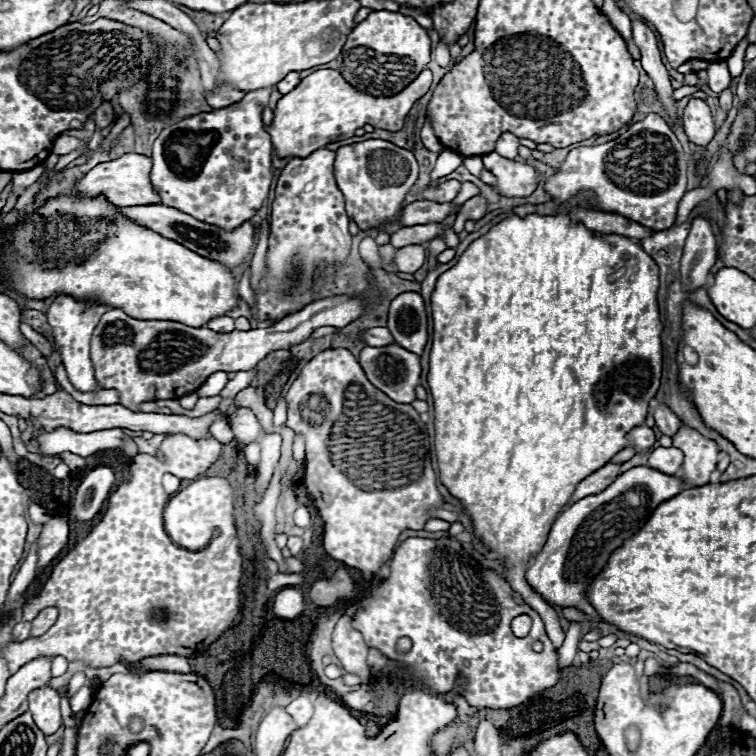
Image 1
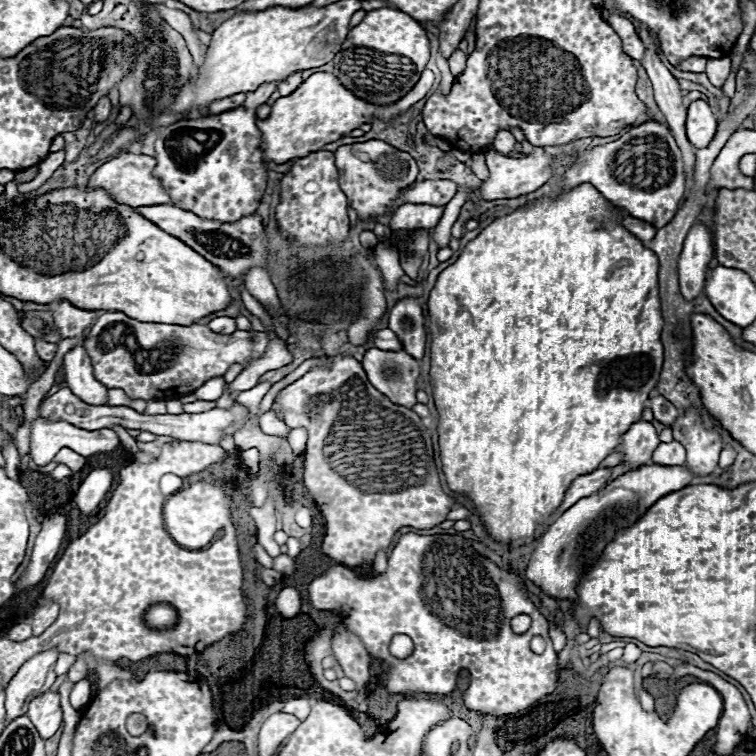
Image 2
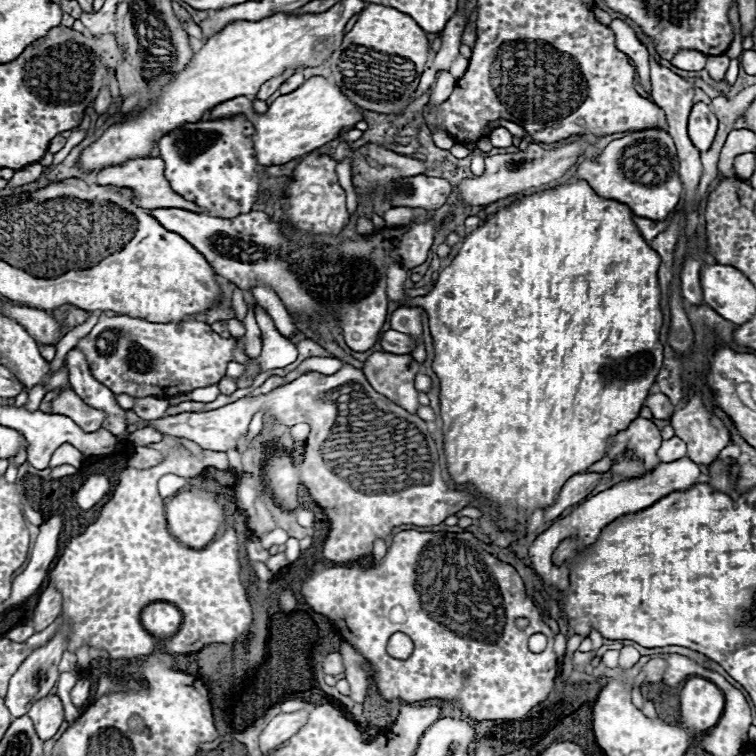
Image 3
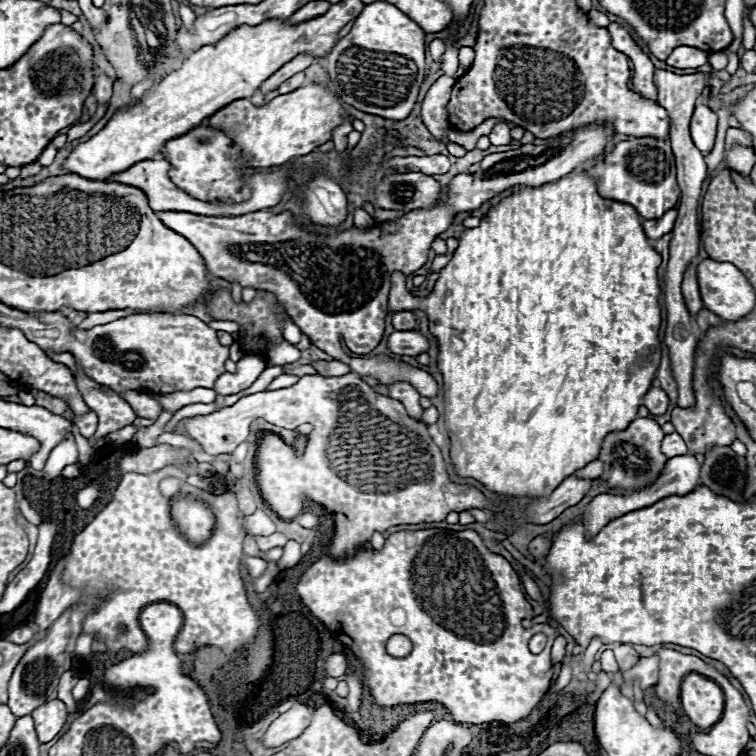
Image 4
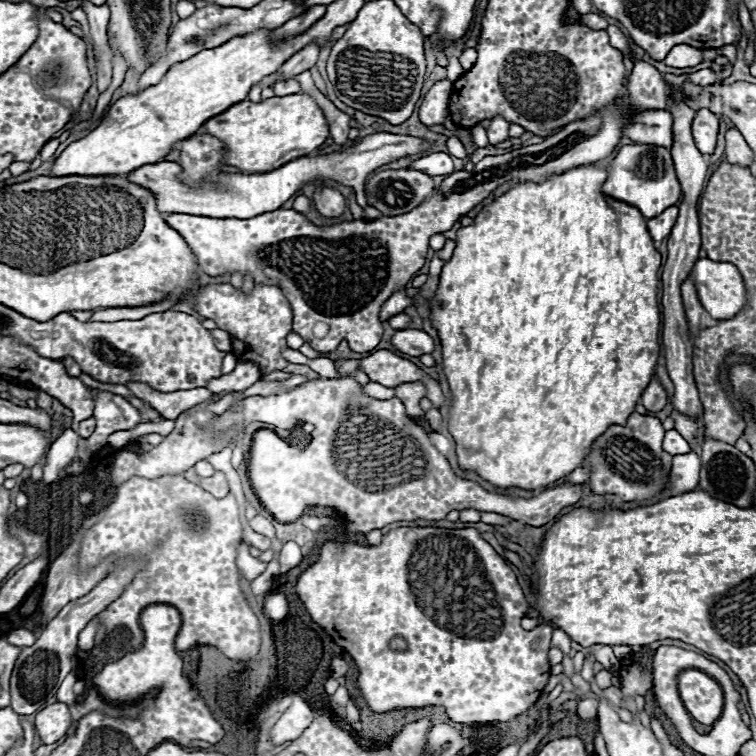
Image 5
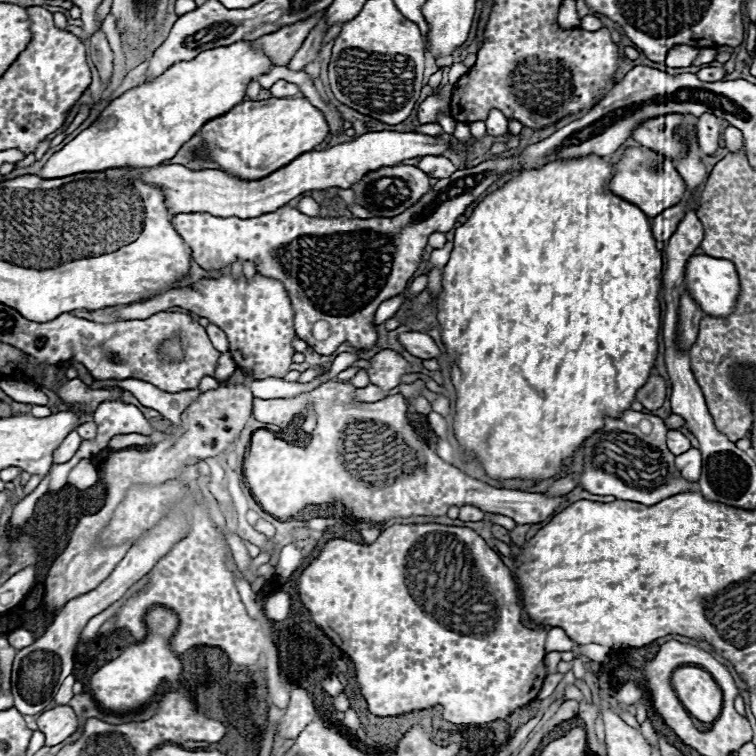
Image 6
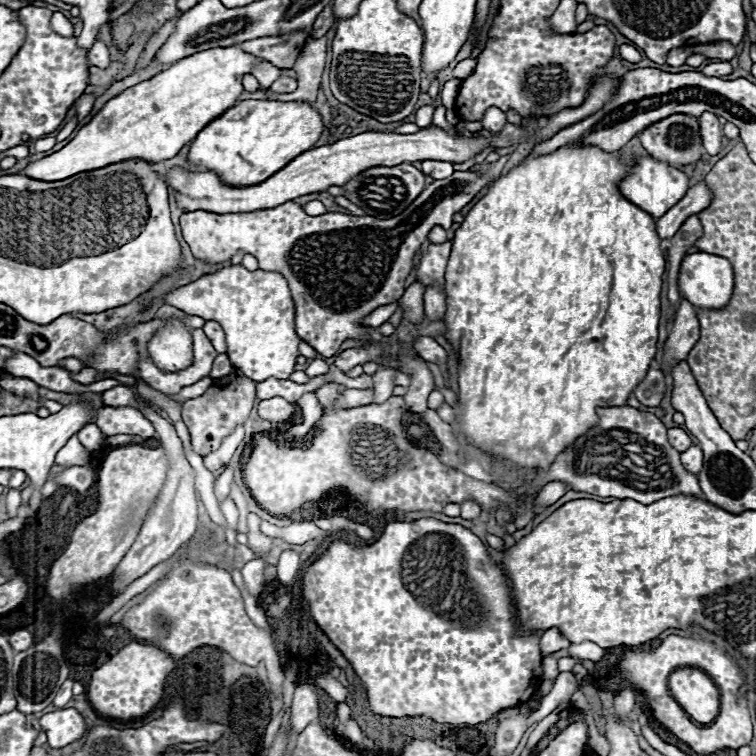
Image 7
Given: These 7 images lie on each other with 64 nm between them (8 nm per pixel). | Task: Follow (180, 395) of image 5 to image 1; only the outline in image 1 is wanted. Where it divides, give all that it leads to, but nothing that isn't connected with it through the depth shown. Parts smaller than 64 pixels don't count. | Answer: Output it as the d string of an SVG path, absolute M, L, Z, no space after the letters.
M216 372L212 374L200 388L198 388L198 396L200 398L212 398L212 396L218 396L222 392L222 388L226 386L228 378L226 378L226 372Z

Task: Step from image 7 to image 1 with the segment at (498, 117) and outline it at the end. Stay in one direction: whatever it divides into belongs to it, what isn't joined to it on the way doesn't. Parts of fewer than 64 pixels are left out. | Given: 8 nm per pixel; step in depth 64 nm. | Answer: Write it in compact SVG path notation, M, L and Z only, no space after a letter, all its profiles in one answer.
M504 132L504 134L498 138L494 150L496 150L500 156L504 156L504 158L514 158L514 156L518 154L518 146L520 146L518 138L512 136L510 132Z

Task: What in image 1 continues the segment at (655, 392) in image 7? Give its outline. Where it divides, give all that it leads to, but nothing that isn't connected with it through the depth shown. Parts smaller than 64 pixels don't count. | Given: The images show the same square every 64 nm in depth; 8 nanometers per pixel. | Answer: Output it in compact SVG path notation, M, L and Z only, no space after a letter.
M658 404L656 410L654 410L654 420L656 420L656 426L660 428L662 434L668 434L668 436L674 436L676 434L676 428L680 428L680 418L666 406L666 404Z

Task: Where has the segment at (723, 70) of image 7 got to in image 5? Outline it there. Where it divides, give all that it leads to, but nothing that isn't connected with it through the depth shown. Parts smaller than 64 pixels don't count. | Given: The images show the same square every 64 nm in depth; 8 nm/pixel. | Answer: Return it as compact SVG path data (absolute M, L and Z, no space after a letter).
M706 68L706 70L698 70L698 72L690 74L688 78L690 78L692 82L696 82L696 84L702 84L702 86L706 86L706 84L714 84L718 76L716 76L716 72L714 72L714 70Z

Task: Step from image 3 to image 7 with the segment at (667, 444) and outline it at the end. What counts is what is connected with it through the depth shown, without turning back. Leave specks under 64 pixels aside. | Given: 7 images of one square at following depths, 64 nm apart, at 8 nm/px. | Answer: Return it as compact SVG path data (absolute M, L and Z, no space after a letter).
M670 428L668 430L668 440L670 440L670 444L678 450L678 452L684 452L684 450L688 450L690 446L692 446L692 440L690 440L690 436L686 434L686 430L682 430L682 428Z

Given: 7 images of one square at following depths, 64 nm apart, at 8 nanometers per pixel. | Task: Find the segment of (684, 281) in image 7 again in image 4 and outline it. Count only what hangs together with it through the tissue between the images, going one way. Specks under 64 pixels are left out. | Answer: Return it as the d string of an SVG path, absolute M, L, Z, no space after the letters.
M702 260L696 268L704 308L722 320L740 320L754 308L754 290L730 262Z

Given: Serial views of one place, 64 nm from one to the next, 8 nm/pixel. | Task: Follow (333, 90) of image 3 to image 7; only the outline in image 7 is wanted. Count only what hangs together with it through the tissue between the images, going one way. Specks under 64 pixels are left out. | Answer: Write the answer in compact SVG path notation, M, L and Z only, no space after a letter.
M240 100L206 128L190 144L188 162L214 172L228 186L254 186L282 170L302 152L310 150L324 130L318 110L304 102Z

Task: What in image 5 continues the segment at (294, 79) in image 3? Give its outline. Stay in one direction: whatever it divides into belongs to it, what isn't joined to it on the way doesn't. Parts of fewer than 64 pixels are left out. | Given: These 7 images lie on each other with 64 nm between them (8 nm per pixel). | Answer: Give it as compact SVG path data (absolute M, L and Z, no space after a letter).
M284 80L284 82L276 82L272 86L276 96L290 96L290 94L298 94L300 92L300 84L296 80Z

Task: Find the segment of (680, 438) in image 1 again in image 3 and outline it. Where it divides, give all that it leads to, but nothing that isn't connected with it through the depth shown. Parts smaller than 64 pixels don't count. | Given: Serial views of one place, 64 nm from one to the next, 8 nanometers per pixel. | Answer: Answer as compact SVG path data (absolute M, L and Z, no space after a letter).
M694 394L684 408L676 410L676 424L672 414L672 426L676 436L688 444L688 458L704 468L730 444L730 428L714 410L704 406L702 394Z

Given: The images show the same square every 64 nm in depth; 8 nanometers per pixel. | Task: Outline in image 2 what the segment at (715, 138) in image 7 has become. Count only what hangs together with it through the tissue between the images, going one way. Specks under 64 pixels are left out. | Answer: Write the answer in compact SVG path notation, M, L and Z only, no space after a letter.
M696 100L688 106L686 134L694 148L706 148L716 134L716 118L704 100Z

